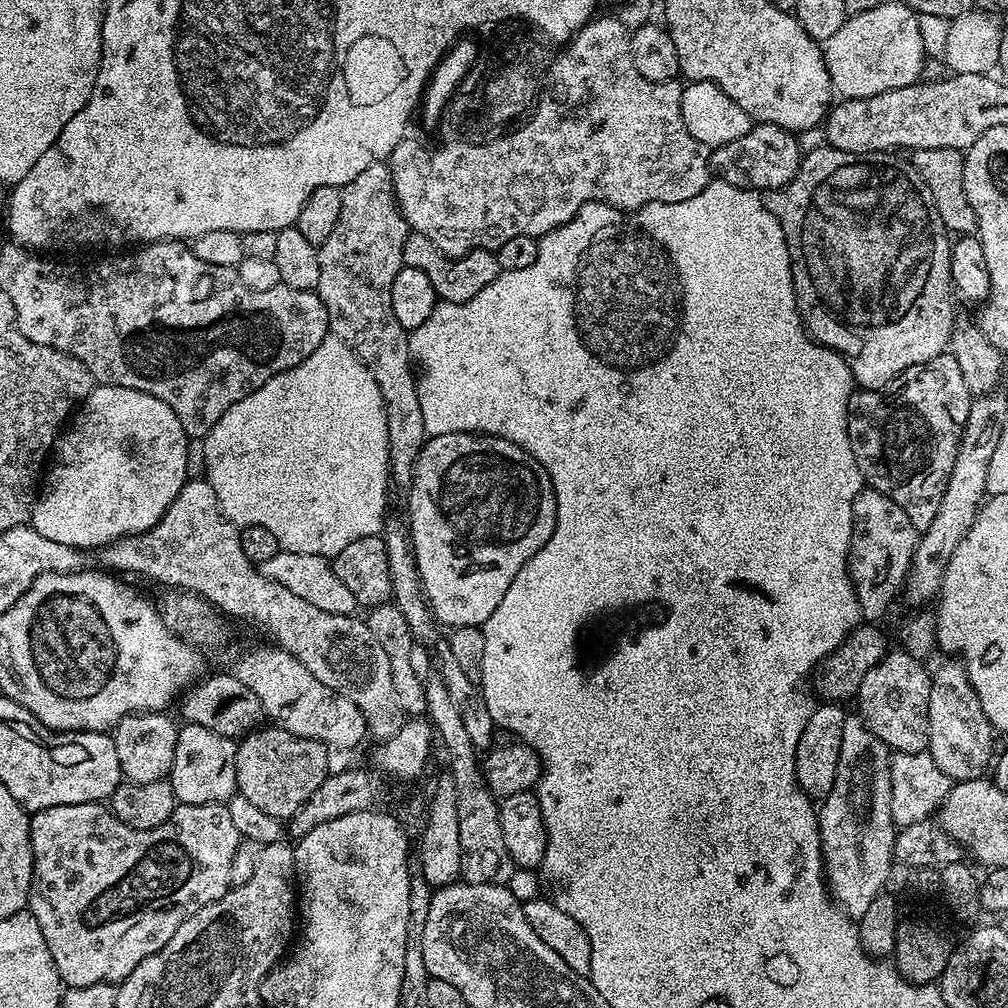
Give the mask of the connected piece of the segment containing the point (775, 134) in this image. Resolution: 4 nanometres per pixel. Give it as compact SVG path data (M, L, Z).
M753 123L752 129L734 142L713 147L710 152L710 168L719 179L730 182L730 186L753 190L779 190L796 177L800 169L802 151L793 133L776 124Z

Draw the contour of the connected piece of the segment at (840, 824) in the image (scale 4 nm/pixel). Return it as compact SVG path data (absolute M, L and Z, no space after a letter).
M845 715L838 774L834 778L830 794L819 805L818 823L820 855L824 857L824 883L828 885L828 895L856 922L863 918L872 899L885 891L888 871L894 868L893 848L898 828L892 825L893 769L888 766L888 756L890 757L890 749L864 725L859 715Z

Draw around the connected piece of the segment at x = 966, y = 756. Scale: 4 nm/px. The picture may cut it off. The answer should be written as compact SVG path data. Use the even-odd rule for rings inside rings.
M948 658L945 664L940 664L931 673L932 685L930 686L930 702L928 703L928 751L927 753L932 756L934 762L937 764L939 770L942 770L944 775L948 776L952 782L959 782L961 780L979 780L985 775L984 772L989 771L990 765L994 760L994 751L992 752L992 736L994 737L994 729L992 723L986 718L986 714L982 710L982 702L978 702L978 696L974 690L972 683L968 678L968 673L966 671L965 665L961 663L959 659Z

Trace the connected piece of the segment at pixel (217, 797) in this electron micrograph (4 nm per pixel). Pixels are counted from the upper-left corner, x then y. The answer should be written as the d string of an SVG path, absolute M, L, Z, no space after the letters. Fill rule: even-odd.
M185 723L178 731L170 783L177 801L182 804L223 804L237 795L236 791L237 741L222 738L206 726Z

